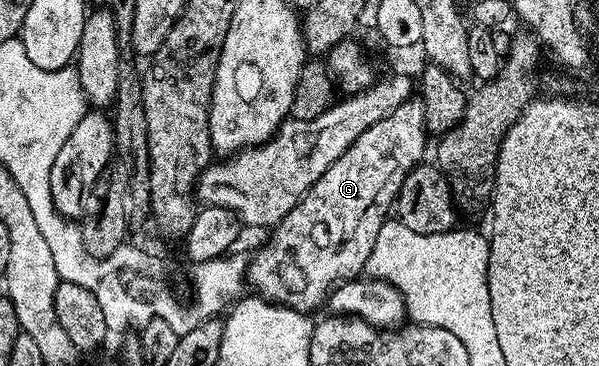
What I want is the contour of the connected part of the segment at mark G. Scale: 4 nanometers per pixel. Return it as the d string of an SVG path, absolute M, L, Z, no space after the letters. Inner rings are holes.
M410 98L387 118L375 122L342 154L307 191L288 214L272 229L269 241L247 260L247 284L258 297L290 308L293 311L313 314L317 307L324 305L338 281L344 282L360 277L365 272L365 262L371 254L371 246L385 225L391 209L405 181L405 176L422 163L425 152L425 119L420 99Z

